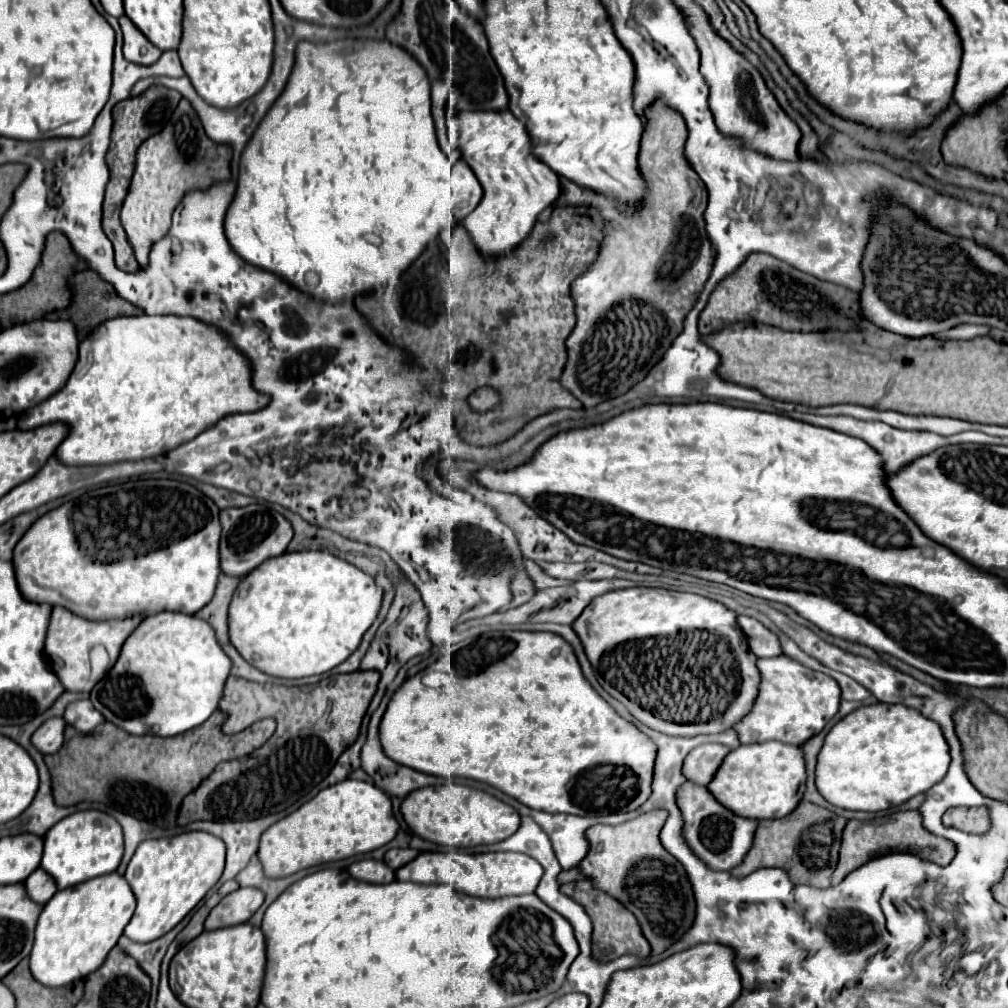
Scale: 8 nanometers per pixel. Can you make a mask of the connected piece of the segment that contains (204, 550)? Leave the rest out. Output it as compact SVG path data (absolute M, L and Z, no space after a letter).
M128 480L120 484L110 484L102 486L96 490L90 490L82 494L76 500L64 502L62 506L46 512L40 516L28 530L26 534L18 540L14 548L14 572L16 572L16 582L20 592L28 602L38 602L38 604L48 604L48 606L62 606L70 610L76 616L82 616L86 620L118 620L118 618L130 618L130 616L150 616L162 610L170 612L182 612L182 614L196 614L202 606L210 602L216 590L216 580L220 576L218 570L218 540L220 540L220 522L218 522L218 506L206 498L202 492L198 492L194 486L186 482L176 482L176 480Z

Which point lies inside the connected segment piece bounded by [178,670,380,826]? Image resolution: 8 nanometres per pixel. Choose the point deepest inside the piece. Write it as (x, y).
(315, 726)

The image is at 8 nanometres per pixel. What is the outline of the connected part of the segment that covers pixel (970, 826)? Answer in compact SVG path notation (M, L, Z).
M958 806L958 808L946 810L946 814L942 816L942 822L944 826L950 826L950 828L984 834L990 828L990 812L986 806L978 806L978 808Z

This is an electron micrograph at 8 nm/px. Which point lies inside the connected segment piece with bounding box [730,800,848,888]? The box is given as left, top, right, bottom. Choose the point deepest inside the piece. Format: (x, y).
(805, 843)

